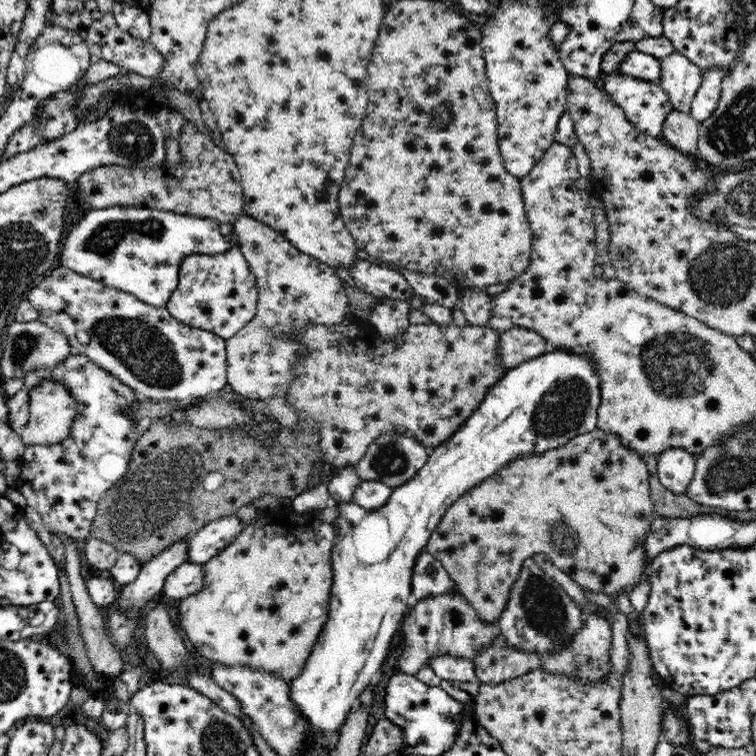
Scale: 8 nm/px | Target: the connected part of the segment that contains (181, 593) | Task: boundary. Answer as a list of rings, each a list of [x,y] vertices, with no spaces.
[[[190,563],[182,564],[166,580],[162,597],[168,601],[179,601],[204,590],[204,566]]]

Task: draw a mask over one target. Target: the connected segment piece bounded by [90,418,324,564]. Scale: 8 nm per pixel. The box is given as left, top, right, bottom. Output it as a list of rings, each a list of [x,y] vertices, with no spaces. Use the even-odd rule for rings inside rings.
[[[299,419],[297,429],[282,427],[274,438],[274,446],[270,448],[263,448],[259,442],[241,434],[210,432],[189,425],[163,426],[163,422],[157,420],[149,422],[149,430],[140,436],[133,448],[128,472],[98,501],[90,536],[112,545],[119,554],[134,554],[144,564],[170,547],[172,541],[193,535],[213,520],[236,514],[241,506],[260,499],[261,496],[294,499],[308,490],[308,478],[314,473],[314,462],[324,461],[313,428],[305,420]],[[213,470],[220,471],[225,481],[216,490],[208,491],[204,489],[202,482]]]

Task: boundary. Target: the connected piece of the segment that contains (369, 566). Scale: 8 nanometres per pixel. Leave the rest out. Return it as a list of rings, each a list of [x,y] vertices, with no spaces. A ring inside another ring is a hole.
[[[557,349],[523,361],[505,375],[506,380],[502,380],[498,388],[492,388],[486,394],[486,404],[481,404],[465,420],[466,428],[462,428],[462,432],[458,432],[450,444],[442,443],[436,447],[413,479],[394,487],[382,508],[367,510],[354,502],[338,504],[340,516],[334,526],[335,537],[331,549],[332,584],[330,600],[327,601],[327,622],[312,646],[310,656],[306,658],[300,678],[292,681],[298,708],[302,708],[302,712],[306,712],[306,716],[318,724],[318,728],[326,728],[326,732],[330,732],[331,749],[335,746],[339,729],[350,713],[350,708],[354,702],[358,702],[364,690],[372,685],[387,660],[392,636],[396,634],[410,607],[414,566],[447,508],[466,492],[466,488],[470,488],[470,484],[486,480],[514,457],[560,448],[574,436],[597,428],[602,380],[591,358]]]

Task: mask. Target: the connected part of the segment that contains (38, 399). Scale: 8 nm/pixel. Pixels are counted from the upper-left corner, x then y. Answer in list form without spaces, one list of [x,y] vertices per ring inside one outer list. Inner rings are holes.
[[[44,382],[42,386],[29,388],[29,416],[26,425],[18,432],[24,444],[35,447],[54,444],[63,440],[74,424],[75,404],[61,384]]]

